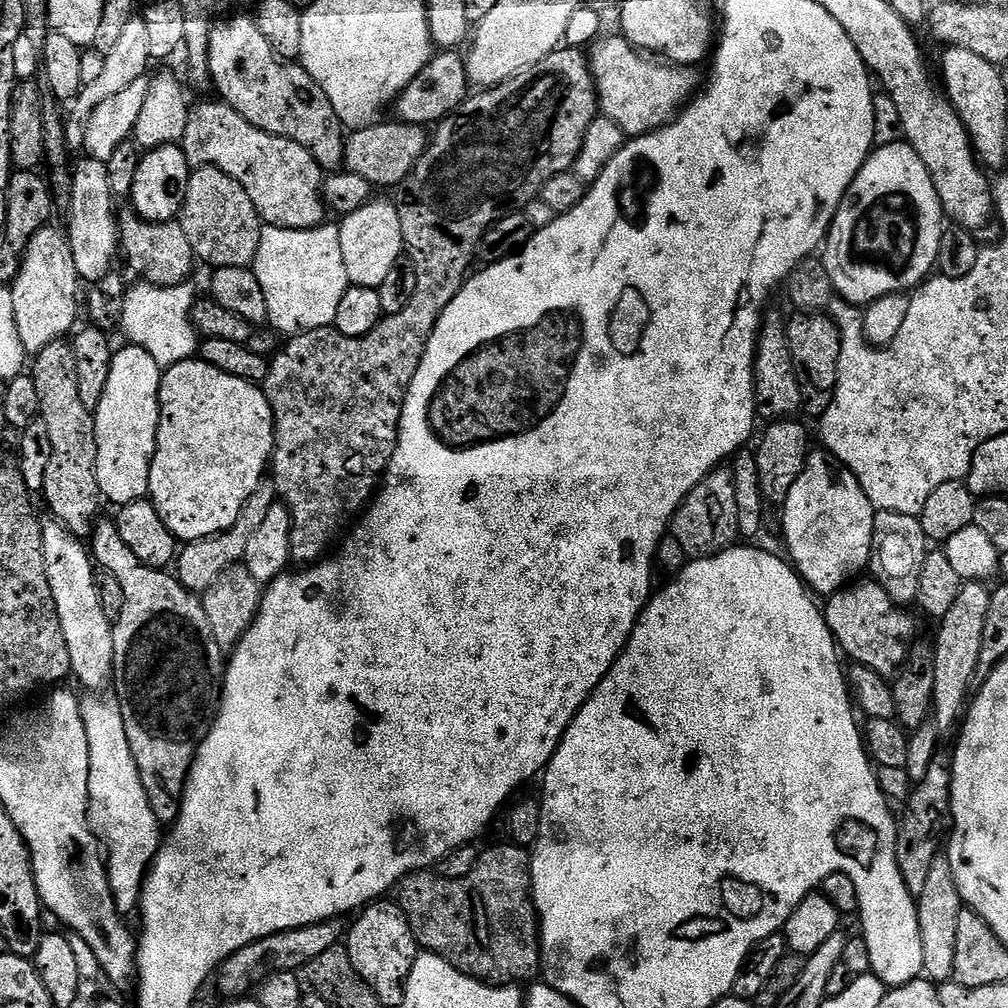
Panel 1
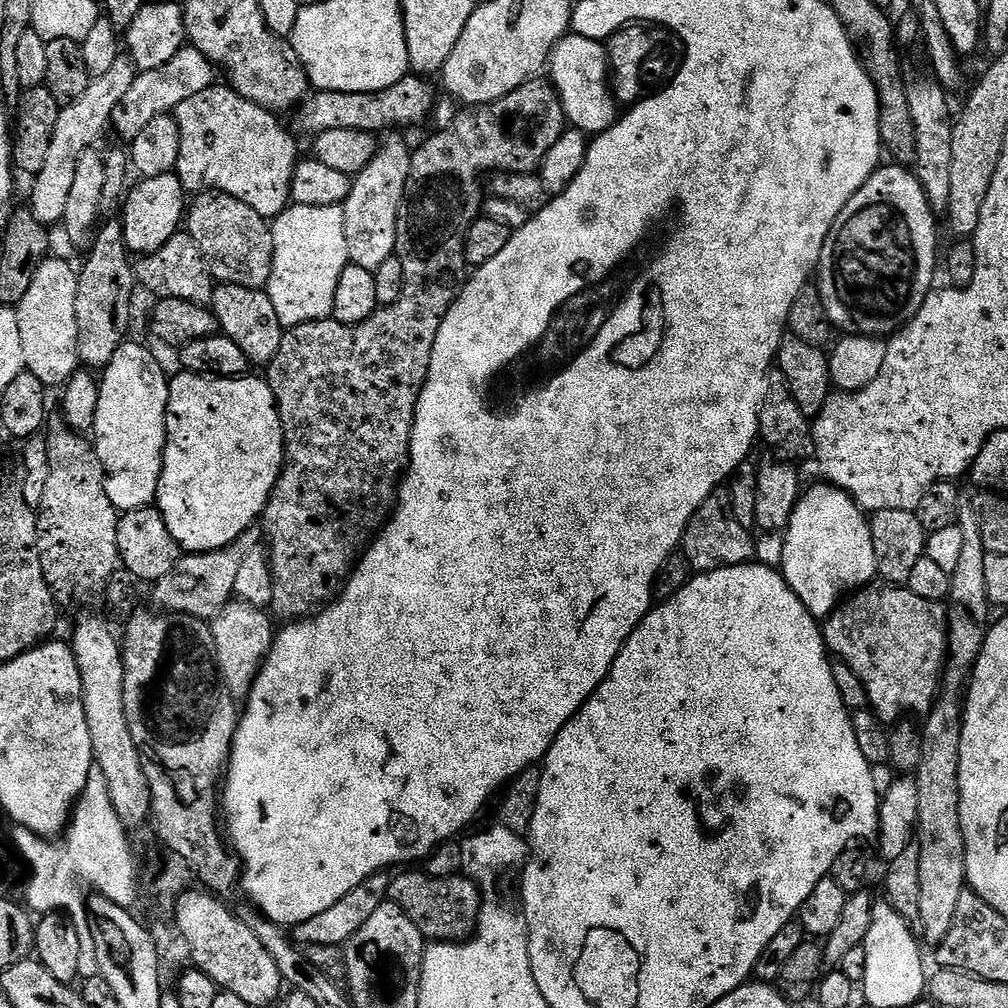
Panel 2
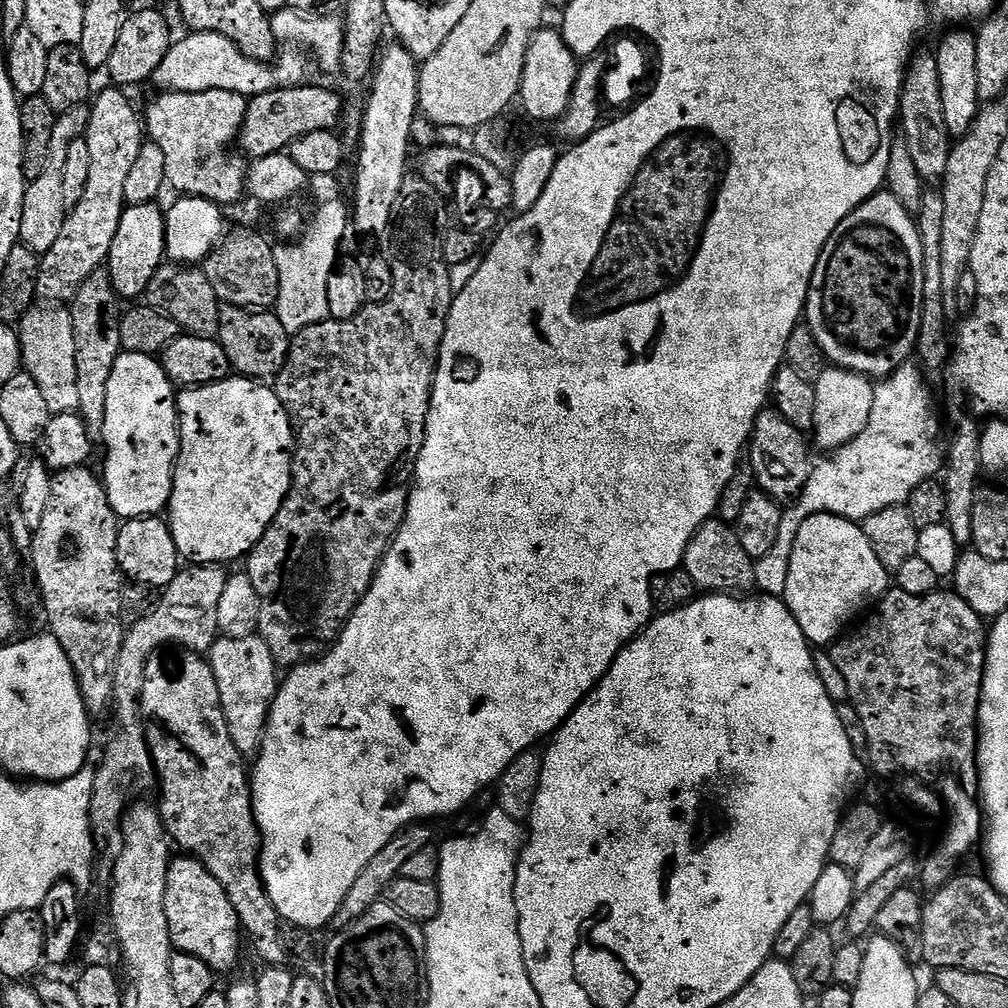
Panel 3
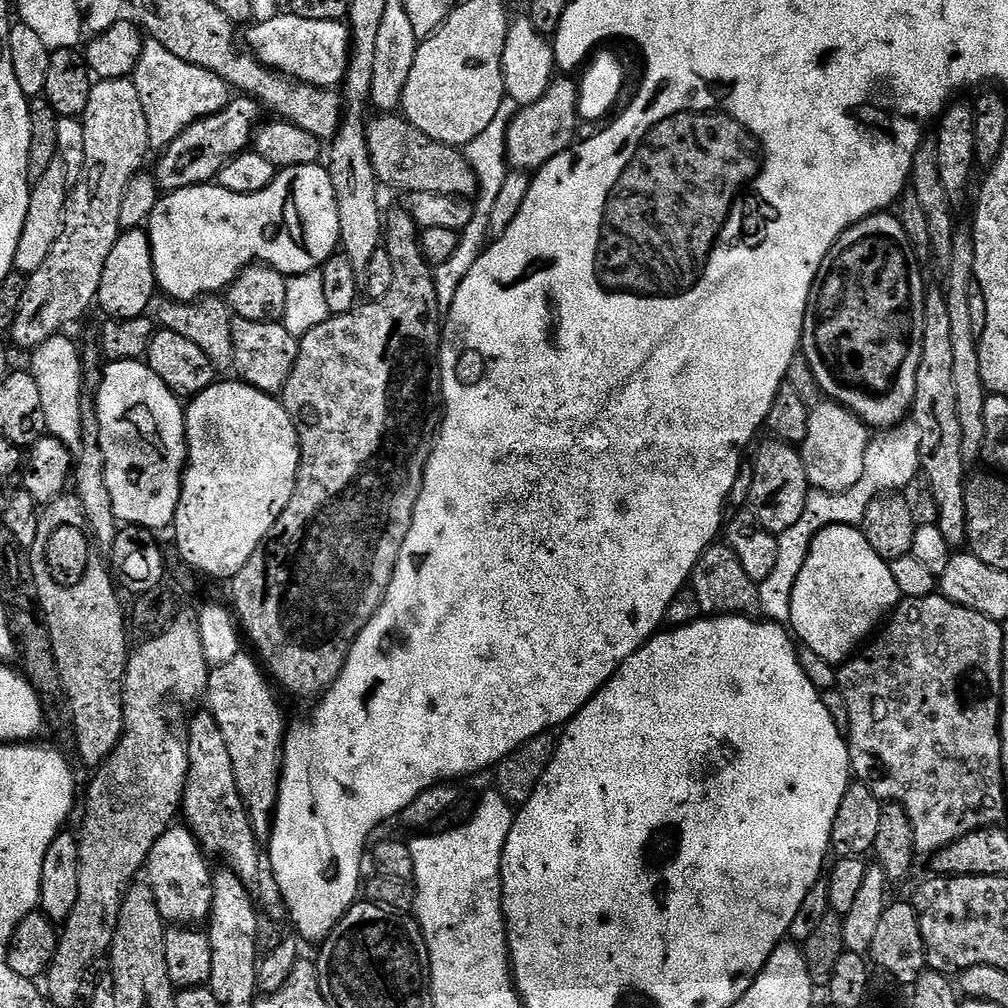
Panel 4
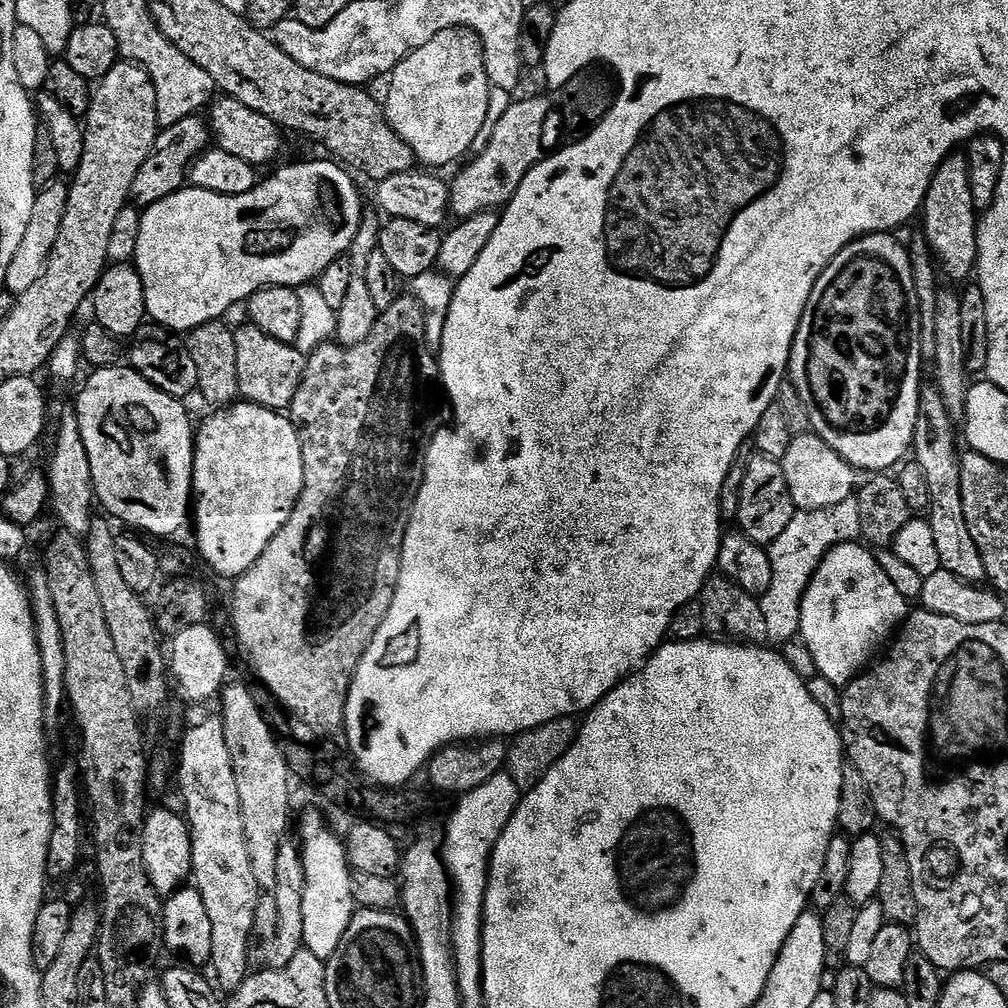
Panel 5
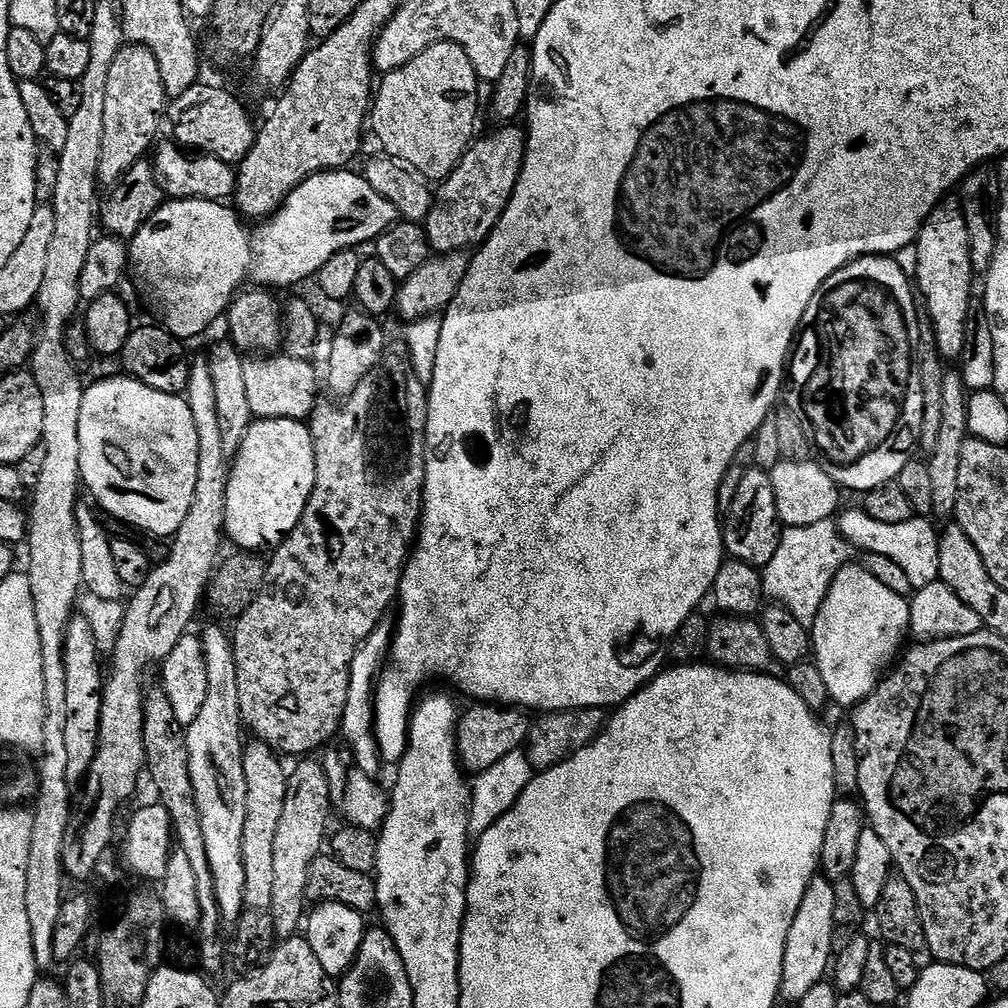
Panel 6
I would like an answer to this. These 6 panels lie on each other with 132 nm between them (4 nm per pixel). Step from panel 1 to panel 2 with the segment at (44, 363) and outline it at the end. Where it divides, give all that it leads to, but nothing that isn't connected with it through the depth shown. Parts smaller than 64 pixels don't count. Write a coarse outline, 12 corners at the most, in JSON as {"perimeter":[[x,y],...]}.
{"perimeter":[[47,433],[36,518],[57,605],[118,570],[118,510],[93,441]]}

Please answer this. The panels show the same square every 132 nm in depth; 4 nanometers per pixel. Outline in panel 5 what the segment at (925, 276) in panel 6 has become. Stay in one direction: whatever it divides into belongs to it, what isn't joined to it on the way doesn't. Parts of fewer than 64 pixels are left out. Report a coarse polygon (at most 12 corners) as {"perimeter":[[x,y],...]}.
{"perimeter":[[967,155],[938,166],[922,235],[939,271],[967,281],[978,258],[978,210]]}

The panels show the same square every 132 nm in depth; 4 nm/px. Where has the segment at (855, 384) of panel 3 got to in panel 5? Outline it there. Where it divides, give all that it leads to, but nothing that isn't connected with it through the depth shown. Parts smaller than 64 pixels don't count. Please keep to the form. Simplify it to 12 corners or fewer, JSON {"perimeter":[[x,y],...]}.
{"perimeter":[[815,434],[793,435],[782,463],[792,505],[853,499],[857,469]]}

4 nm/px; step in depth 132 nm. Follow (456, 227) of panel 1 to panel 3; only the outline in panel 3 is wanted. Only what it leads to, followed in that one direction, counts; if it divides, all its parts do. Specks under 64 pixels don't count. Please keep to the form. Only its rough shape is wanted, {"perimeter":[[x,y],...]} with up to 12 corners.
{"perimeter":[[402,182],[394,290],[291,337],[292,489],[246,557],[315,660],[404,521],[452,309],[445,197]]}

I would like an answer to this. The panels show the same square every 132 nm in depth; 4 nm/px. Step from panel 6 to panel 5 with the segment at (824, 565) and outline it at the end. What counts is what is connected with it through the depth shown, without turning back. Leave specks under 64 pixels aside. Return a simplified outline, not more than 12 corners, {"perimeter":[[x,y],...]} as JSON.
{"perimeter":[[855,499],[797,511],[768,548],[769,641],[799,637],[802,598],[831,548],[857,539]]}

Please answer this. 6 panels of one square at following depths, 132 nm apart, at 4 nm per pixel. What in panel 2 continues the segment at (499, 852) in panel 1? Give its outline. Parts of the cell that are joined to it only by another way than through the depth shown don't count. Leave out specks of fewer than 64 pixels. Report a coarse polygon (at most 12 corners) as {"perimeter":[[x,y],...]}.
{"perimeter":[[467,875],[392,876],[389,899],[428,942],[476,931],[482,892]]}

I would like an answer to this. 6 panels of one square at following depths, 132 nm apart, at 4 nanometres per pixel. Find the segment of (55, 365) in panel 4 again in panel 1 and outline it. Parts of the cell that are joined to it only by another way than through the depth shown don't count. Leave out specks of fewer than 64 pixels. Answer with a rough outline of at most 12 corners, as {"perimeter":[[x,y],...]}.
{"perimeter":[[38,230],[10,285],[25,353],[77,327],[74,254]]}

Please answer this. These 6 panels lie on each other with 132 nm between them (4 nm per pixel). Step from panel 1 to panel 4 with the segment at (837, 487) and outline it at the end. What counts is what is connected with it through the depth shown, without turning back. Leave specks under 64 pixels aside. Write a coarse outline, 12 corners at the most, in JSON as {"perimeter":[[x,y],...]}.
{"perimeter":[[851,524],[812,539],[790,602],[803,647],[839,666],[901,599]]}

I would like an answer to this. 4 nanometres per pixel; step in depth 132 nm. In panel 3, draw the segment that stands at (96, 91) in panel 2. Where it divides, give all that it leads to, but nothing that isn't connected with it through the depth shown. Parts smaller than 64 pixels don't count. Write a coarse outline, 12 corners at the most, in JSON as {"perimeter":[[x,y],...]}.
{"perimeter":[[88,104],[59,113],[50,158],[27,181],[19,243],[43,254],[70,206],[62,174],[70,142],[88,131]]}

